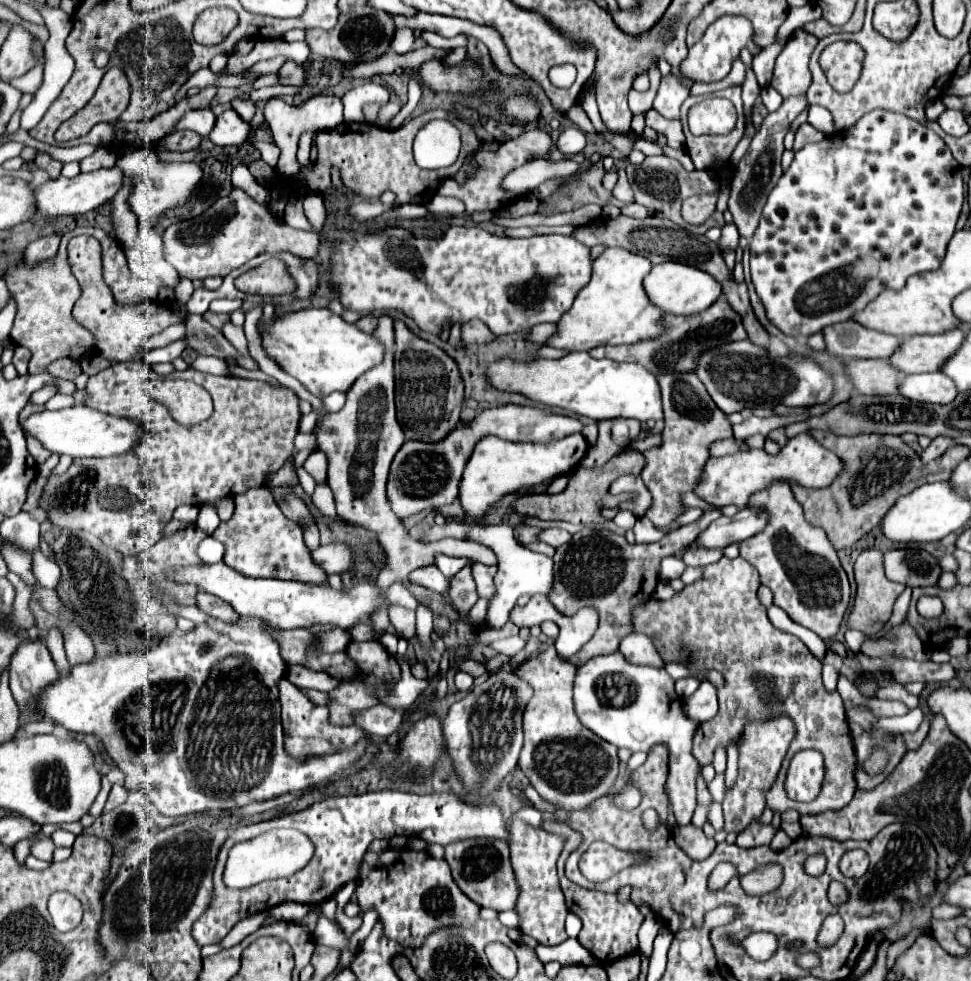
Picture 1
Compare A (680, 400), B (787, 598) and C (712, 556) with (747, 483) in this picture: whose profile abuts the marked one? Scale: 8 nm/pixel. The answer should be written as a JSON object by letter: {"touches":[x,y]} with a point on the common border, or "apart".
{"A":{"touches":[702,474]},"B":{"touches":[767,488]},"C":"apart"}

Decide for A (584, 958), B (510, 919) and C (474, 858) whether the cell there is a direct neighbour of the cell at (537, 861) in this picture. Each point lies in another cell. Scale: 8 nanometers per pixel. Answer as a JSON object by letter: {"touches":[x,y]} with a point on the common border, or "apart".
{"A":{"touches":[554,944]},"B":{"touches":[520,918]},"C":{"touches":[514,873]}}

